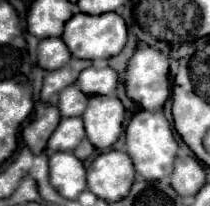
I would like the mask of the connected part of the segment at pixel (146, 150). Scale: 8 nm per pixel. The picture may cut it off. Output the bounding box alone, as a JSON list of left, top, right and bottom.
[125,110,177,180]

